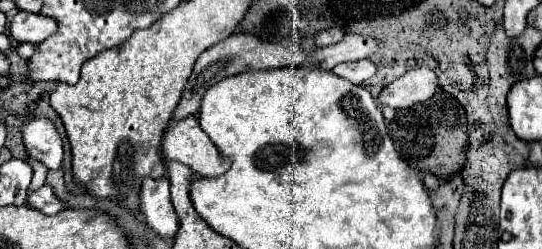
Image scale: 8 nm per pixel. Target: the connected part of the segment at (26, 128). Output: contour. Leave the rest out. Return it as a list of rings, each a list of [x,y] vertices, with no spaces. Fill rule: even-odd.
[[[36,117],[30,123],[20,125],[22,129],[22,141],[26,147],[26,153],[44,163],[48,169],[60,169],[62,165],[62,139],[56,131],[56,127],[44,119]]]

